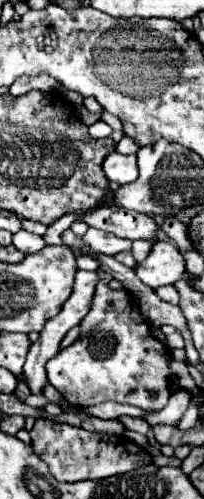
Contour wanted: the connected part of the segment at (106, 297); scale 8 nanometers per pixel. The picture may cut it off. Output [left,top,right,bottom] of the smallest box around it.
[48,271,171,411]

